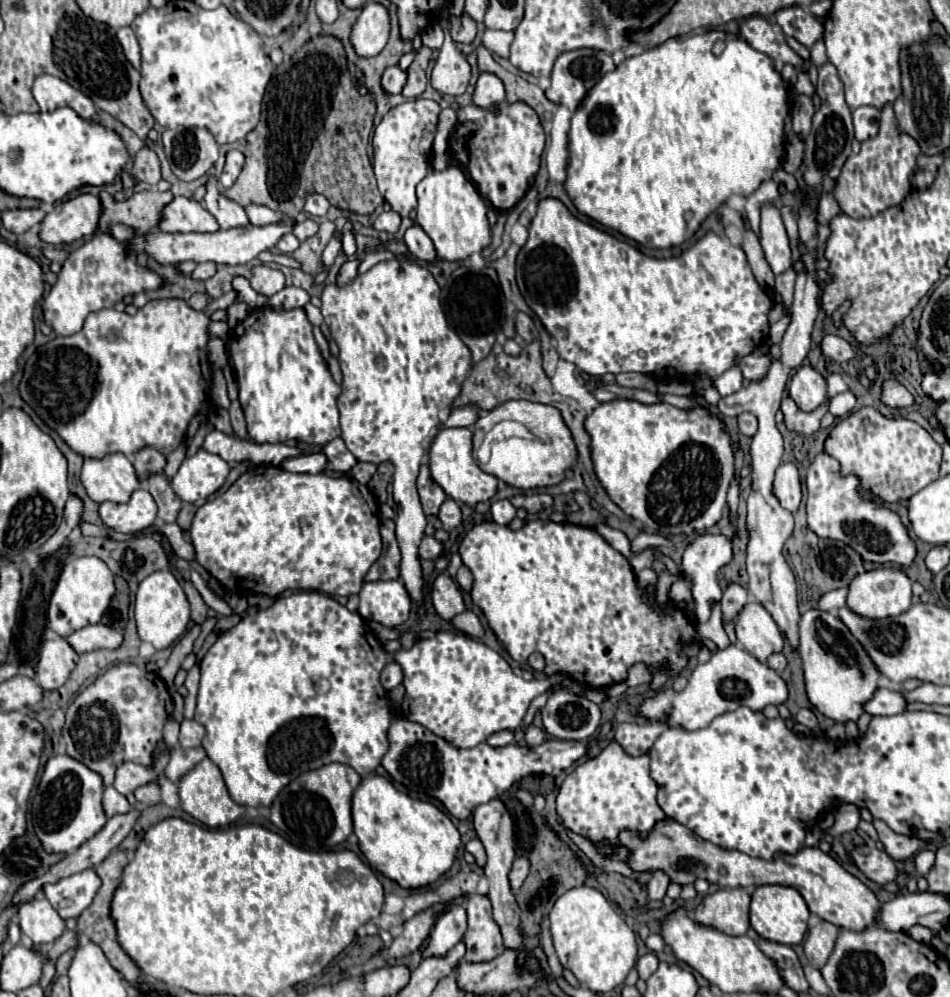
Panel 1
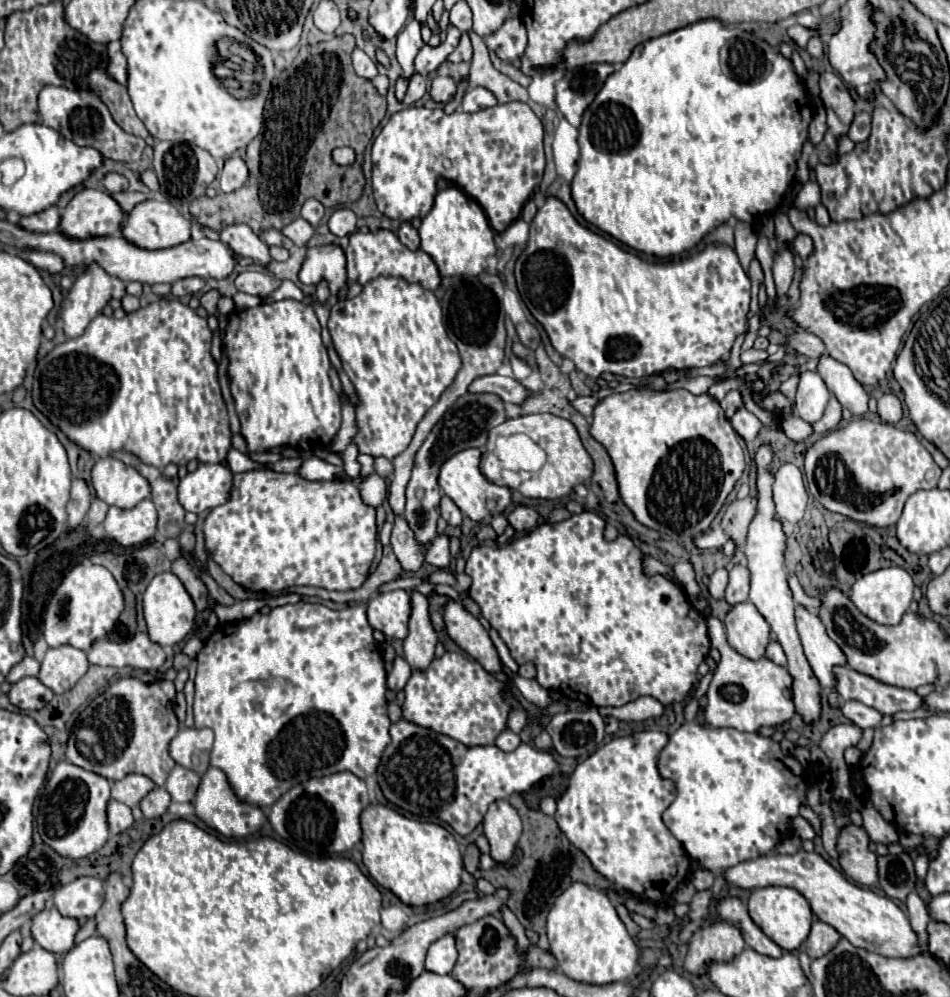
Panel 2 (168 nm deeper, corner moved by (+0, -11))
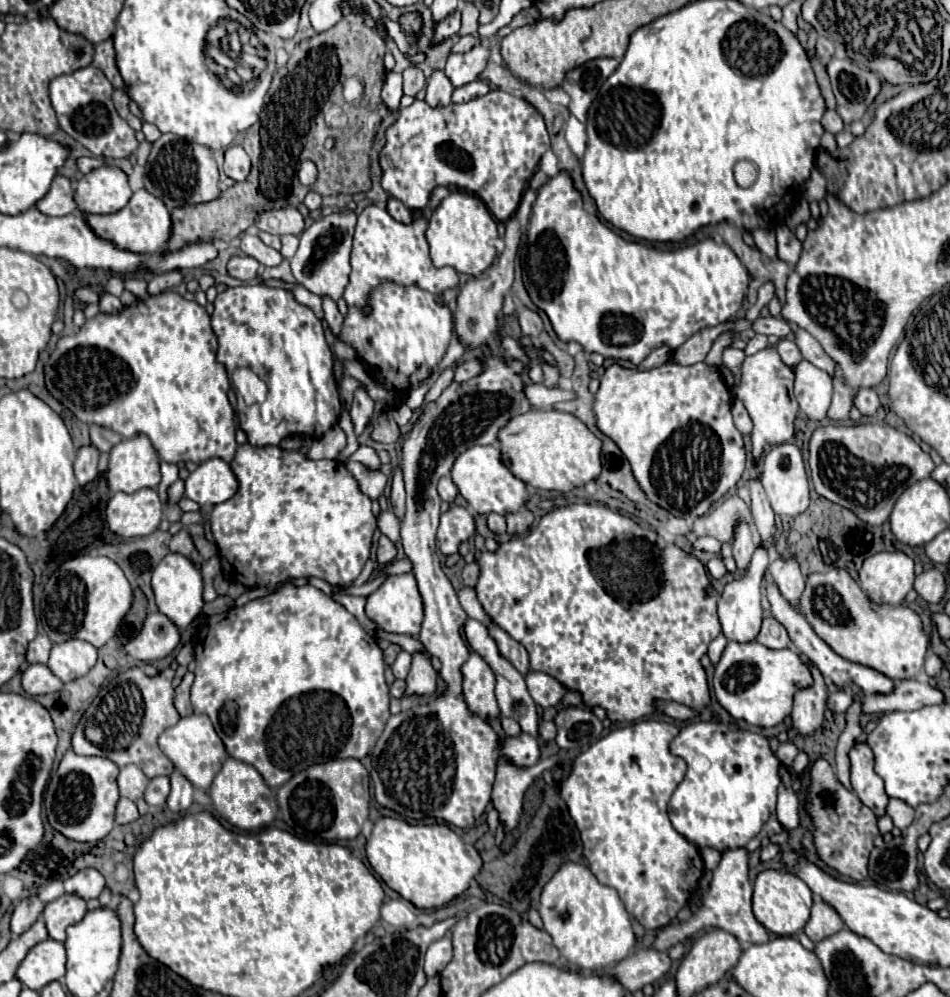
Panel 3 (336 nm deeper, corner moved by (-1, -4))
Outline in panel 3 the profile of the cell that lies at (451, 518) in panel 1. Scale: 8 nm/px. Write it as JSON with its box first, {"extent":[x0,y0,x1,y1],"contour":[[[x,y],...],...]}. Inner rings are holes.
{"extent":[437,477,457,503],"contour":[[[441,477],[439,479],[439,485],[437,485],[437,491],[439,491],[439,497],[447,503],[453,503],[455,495],[457,495],[457,485],[453,483],[451,477]]]}

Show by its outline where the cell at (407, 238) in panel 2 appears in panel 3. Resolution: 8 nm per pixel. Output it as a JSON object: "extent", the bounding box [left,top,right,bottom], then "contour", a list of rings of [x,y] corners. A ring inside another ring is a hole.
{"extent":[387,197,415,223],"contour":[[[389,197],[389,201],[387,201],[387,211],[389,211],[389,215],[391,215],[393,219],[397,219],[397,221],[401,221],[401,223],[411,223],[411,221],[415,219],[415,215],[413,215],[399,199],[395,199],[395,197]]]}

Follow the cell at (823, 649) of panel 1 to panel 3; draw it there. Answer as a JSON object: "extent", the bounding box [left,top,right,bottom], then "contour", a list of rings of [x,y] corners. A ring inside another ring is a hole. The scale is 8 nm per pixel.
{"extent":[769,555,805,605],"contour":[[[787,555],[787,557],[777,557],[769,563],[769,573],[773,575],[781,595],[797,605],[797,599],[801,595],[801,591],[805,589],[805,579],[799,571],[799,563],[793,555]]]}

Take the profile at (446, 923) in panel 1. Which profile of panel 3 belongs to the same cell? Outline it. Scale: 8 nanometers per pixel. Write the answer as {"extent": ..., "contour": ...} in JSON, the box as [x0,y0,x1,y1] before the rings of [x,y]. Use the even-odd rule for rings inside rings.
{"extent":[425,937,453,977],"contour":[[[449,937],[433,941],[427,949],[427,955],[425,955],[425,975],[427,977],[439,975],[447,967],[447,963],[451,961],[451,957],[453,957],[453,947],[451,947]]]}

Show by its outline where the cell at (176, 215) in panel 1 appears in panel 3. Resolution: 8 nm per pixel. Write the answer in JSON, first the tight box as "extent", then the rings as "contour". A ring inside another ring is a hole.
{"extent":[83,189,171,255],"contour":[[[145,189],[135,191],[129,203],[115,213],[109,213],[109,215],[83,213],[83,219],[97,237],[113,243],[117,249],[125,249],[141,255],[153,255],[161,251],[167,245],[167,239],[171,233],[171,217],[167,207],[161,203],[161,199],[157,199],[155,195],[149,195],[149,191]]]}

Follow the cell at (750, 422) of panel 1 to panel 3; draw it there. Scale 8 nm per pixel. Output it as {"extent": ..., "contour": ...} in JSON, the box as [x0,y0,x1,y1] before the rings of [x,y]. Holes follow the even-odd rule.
{"extent":[733,399,753,435],"contour":[[[735,399],[735,403],[733,403],[733,421],[735,421],[735,427],[737,427],[743,435],[751,433],[753,423],[751,423],[751,419],[749,419],[749,413],[745,411],[745,405],[743,405],[739,399]]]}

